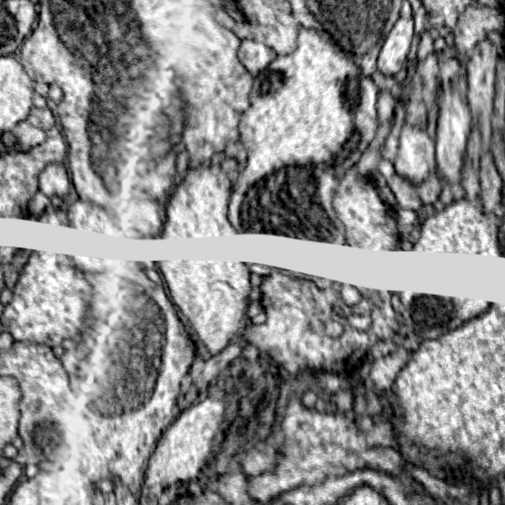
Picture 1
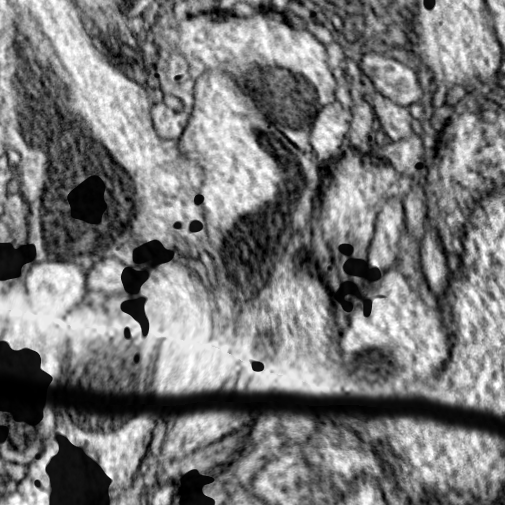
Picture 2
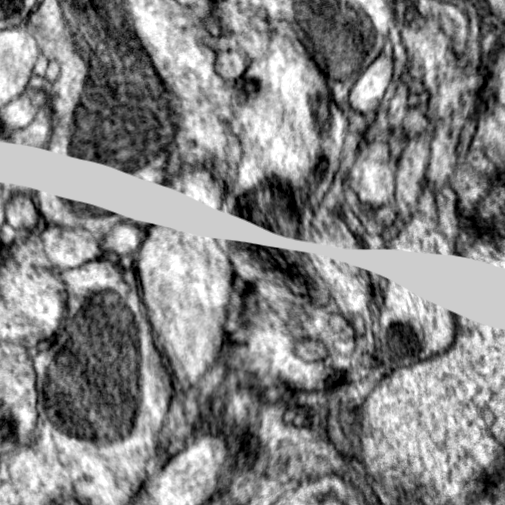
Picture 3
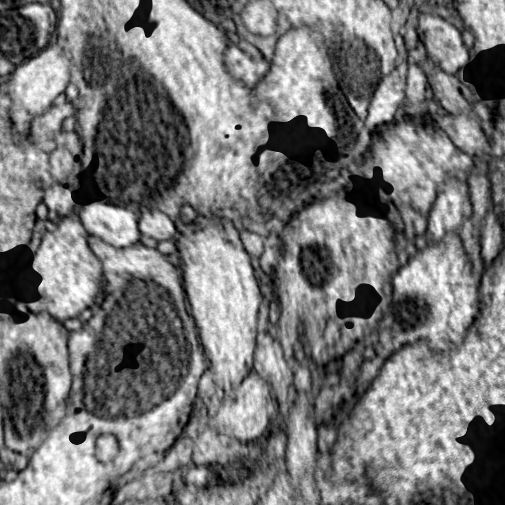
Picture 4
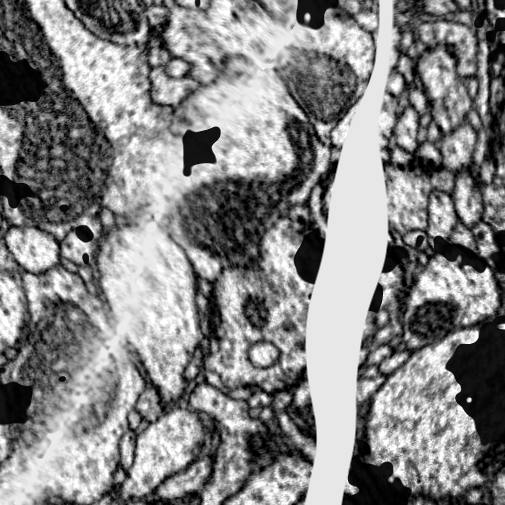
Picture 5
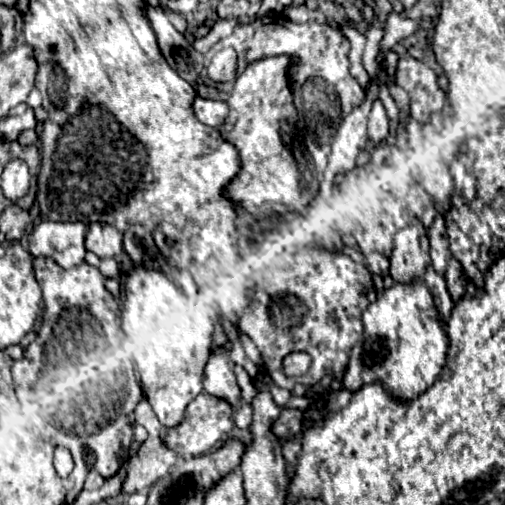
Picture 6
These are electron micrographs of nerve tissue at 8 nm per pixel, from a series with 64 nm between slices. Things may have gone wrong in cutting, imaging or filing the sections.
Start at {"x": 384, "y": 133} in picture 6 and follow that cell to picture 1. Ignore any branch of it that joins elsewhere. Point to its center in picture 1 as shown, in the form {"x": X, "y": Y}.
{"x": 426, "y": 84}

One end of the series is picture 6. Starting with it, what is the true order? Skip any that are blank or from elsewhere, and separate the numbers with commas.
6, 4, 2, 5, 3, 1

